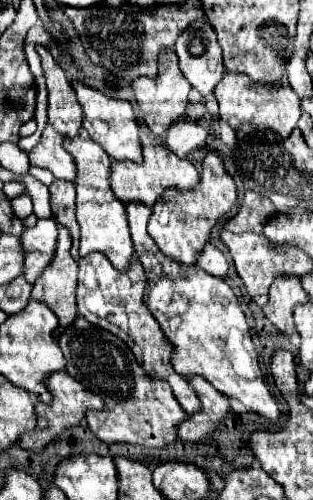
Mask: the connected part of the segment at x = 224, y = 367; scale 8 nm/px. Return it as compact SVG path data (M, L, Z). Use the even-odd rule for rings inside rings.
M126 204L126 214L134 250L148 278L144 302L172 344L172 368L184 378L200 374L222 394L238 398L248 410L276 420L280 412L260 372L250 328L234 290L222 278L210 276L198 266L184 266L162 256L146 232L152 208L146 208L146 204Z

